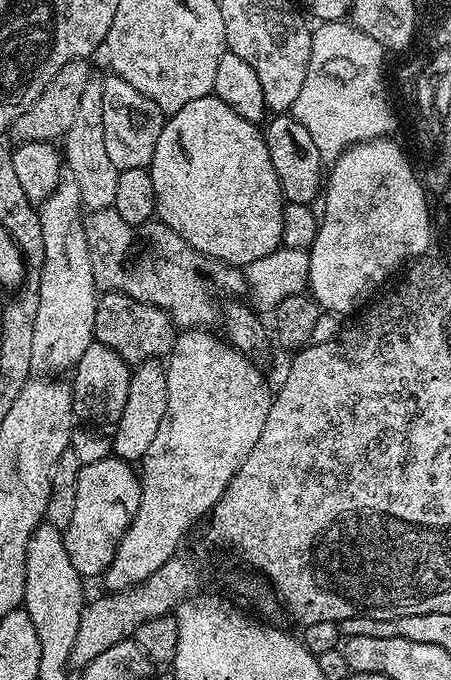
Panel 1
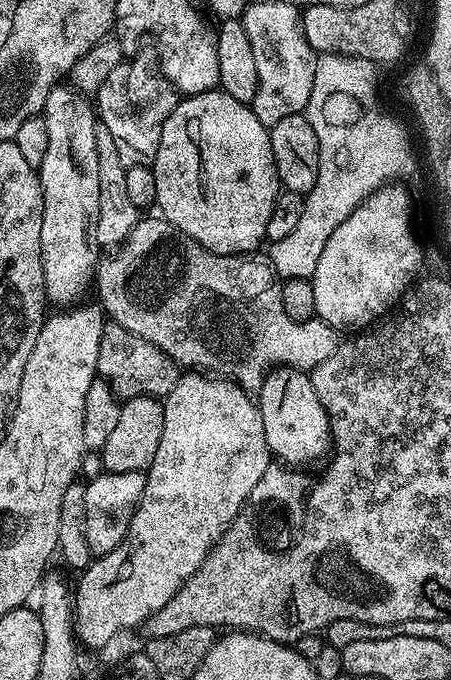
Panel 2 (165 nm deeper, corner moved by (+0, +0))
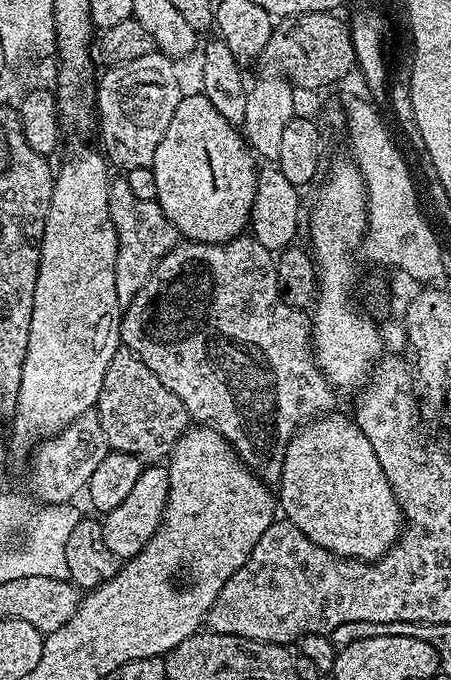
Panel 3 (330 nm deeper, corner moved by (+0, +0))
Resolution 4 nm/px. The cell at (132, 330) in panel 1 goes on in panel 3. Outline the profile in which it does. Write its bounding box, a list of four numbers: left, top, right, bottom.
[94,346,190,462]

